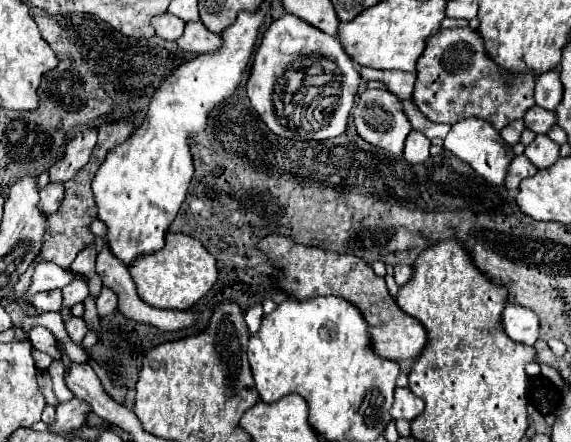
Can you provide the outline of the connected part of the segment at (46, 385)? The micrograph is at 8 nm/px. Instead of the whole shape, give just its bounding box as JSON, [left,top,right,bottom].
[37,369,59,407]

